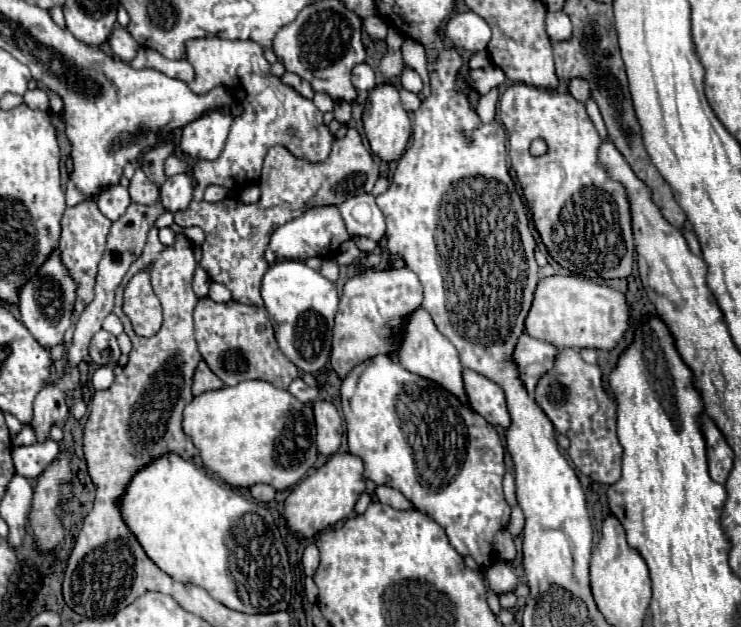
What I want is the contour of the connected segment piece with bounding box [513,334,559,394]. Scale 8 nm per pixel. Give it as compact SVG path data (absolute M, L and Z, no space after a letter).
M523 334L515 346L513 360L519 366L521 380L529 394L533 394L539 378L551 370L555 364L555 354L559 354L559 348L555 348L549 342L541 342L537 338L531 338L529 334Z

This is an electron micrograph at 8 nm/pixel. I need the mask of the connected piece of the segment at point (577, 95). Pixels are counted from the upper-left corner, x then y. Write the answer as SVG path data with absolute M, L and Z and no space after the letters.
M575 78L569 82L569 94L579 102L587 102L589 100L589 84L581 78Z

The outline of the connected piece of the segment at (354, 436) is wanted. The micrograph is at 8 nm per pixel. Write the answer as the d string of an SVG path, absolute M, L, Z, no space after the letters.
M377 354L375 358L367 358L367 362L359 362L359 366L343 378L341 408L347 424L349 452L365 462L365 478L401 490L419 512L431 516L445 530L451 546L461 556L469 554L479 568L489 568L493 562L491 540L497 530L507 528L511 514L511 506L505 502L501 488L505 448L495 426L437 382L401 368L389 354Z

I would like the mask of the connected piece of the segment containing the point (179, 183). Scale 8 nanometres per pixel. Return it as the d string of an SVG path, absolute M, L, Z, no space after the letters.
M177 174L165 180L161 186L161 204L169 212L179 212L189 206L193 198L191 178L187 174Z

